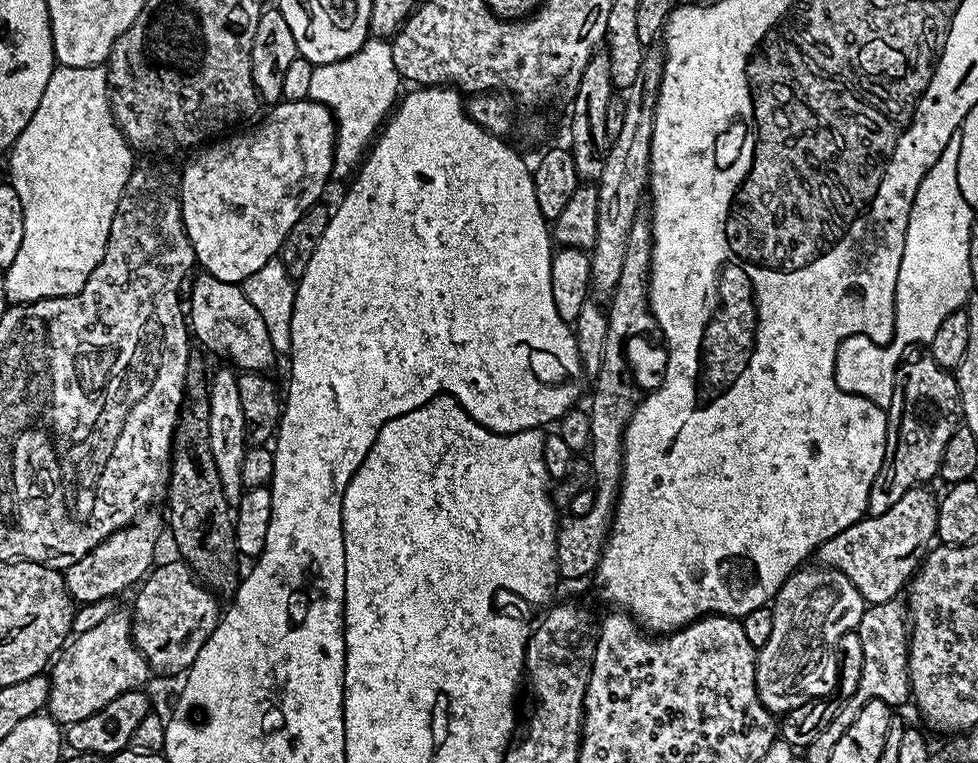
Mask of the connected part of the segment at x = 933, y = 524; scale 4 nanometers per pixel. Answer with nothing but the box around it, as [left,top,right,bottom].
[815,487,938,605]

